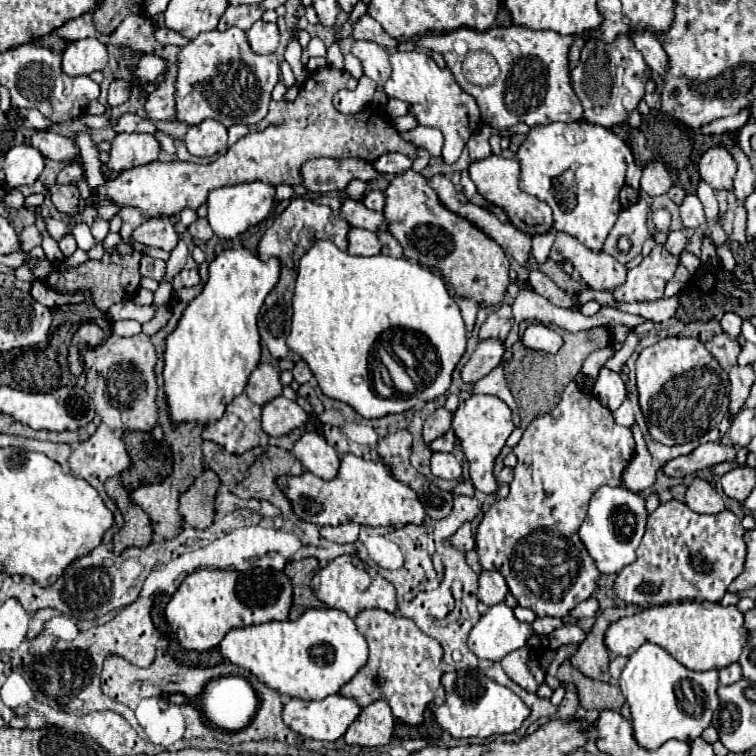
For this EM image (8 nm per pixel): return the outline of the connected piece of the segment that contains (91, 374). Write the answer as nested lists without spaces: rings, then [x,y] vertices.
[[[136,334],[130,338],[110,336],[104,344],[84,354],[86,386],[84,390],[96,406],[96,414],[112,430],[144,430],[150,432],[158,424],[156,412],[156,352],[150,336]]]

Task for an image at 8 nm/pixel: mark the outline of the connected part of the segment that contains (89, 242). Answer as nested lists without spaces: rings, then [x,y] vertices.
[[[86,224],[74,226],[74,228],[72,228],[72,234],[74,234],[74,238],[76,238],[80,250],[86,250],[86,252],[88,252],[88,250],[96,244],[96,240],[94,240],[94,236],[90,234],[90,228],[88,228]]]

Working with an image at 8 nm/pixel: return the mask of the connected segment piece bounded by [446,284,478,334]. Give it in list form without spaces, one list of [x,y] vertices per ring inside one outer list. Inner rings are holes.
[[[446,284],[446,288],[448,288],[448,292],[454,296],[456,304],[460,306],[460,310],[462,310],[462,318],[464,318],[464,322],[466,322],[466,330],[468,330],[468,334],[470,334],[470,332],[472,332],[472,328],[474,328],[474,322],[476,322],[476,312],[478,312],[478,306],[476,306],[476,304],[472,304],[470,300],[466,300],[466,298],[456,296],[450,284]]]

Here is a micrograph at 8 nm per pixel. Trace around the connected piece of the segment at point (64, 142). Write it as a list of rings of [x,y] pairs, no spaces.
[[[38,130],[32,134],[32,146],[38,148],[42,152],[44,158],[52,158],[52,160],[72,160],[78,152],[76,144],[70,138],[64,138],[56,132],[50,130]]]

